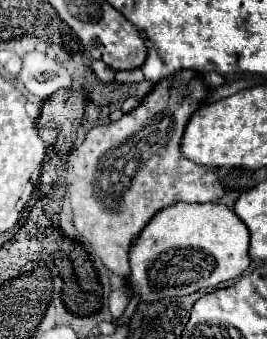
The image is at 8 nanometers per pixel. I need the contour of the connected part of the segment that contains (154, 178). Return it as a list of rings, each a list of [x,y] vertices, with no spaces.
[[[180,71],[160,83],[134,111],[120,121],[94,127],[76,149],[76,181],[70,189],[74,227],[92,243],[102,263],[124,279],[130,277],[128,253],[142,227],[156,215],[178,201],[204,203],[222,197],[222,185],[212,169],[200,167],[180,155],[180,139],[188,115],[192,115],[208,91],[202,75]]]

